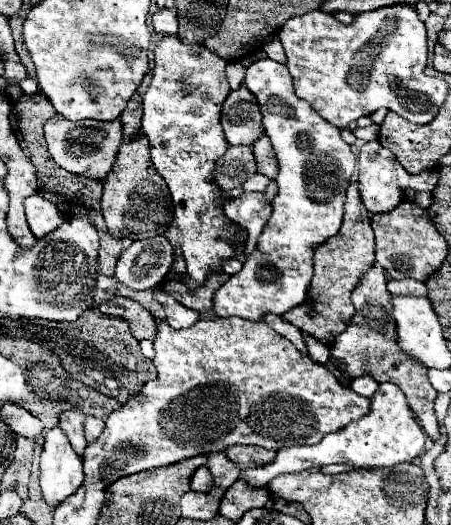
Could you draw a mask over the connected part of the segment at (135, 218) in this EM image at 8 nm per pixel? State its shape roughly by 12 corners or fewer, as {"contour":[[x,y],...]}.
{"contour":[[148,139],[120,145],[102,215],[116,239],[164,235],[166,181]]}

